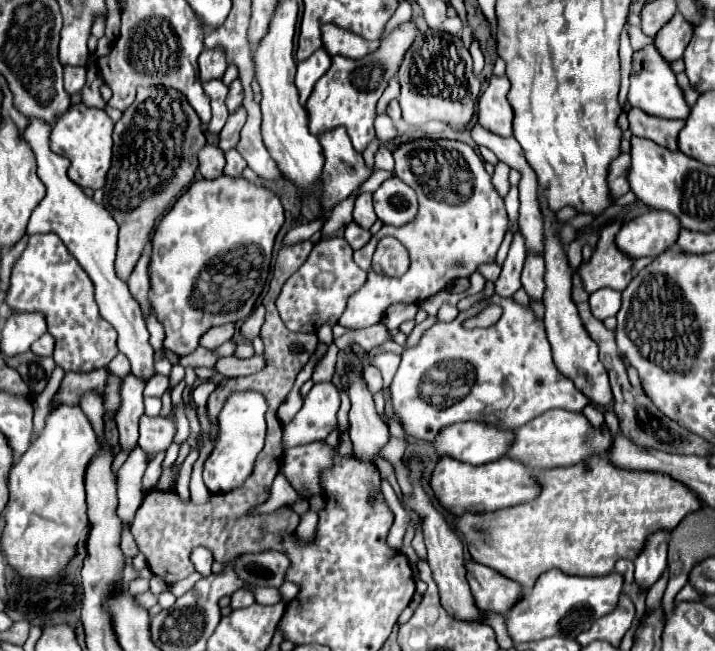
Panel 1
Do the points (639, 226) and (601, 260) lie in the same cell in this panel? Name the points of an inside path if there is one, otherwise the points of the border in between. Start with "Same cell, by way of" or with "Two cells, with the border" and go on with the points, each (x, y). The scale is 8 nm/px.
Two cells, with the border (621, 224), (615, 238), (616, 245), (620, 248), (620, 251), (623, 251), (635, 260)

